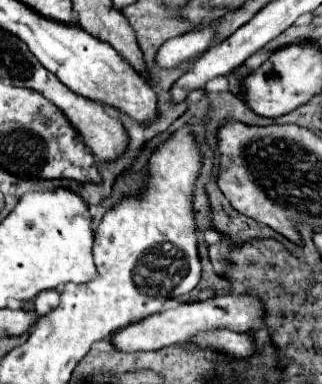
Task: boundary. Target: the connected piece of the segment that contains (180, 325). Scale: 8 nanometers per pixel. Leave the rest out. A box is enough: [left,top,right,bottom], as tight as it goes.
[110,295,264,351]

